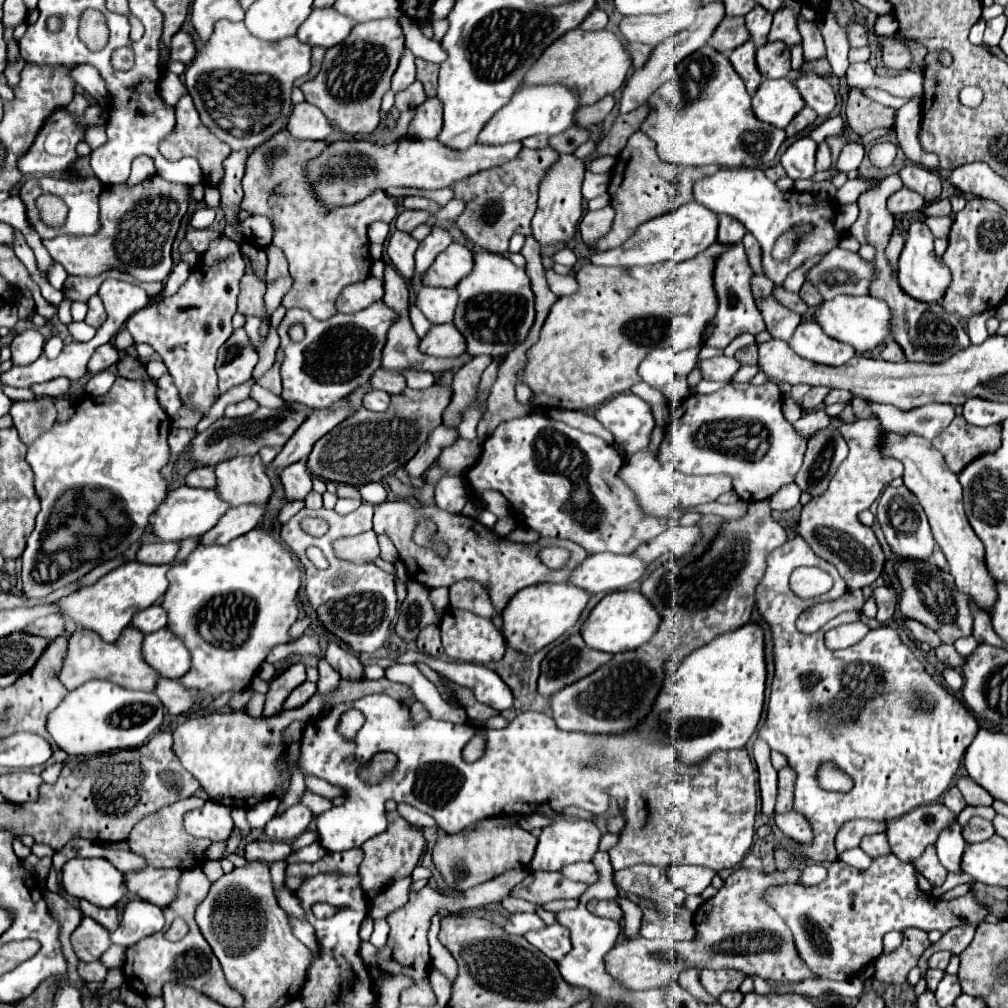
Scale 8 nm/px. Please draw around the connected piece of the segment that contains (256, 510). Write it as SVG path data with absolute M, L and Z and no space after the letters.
M267 503L233 507L221 517L221 521L209 533L205 533L201 537L201 543L203 545L211 545L211 543L225 545L231 539L235 539L239 535L245 535L247 531L255 529L257 523L265 517L265 513L267 513Z

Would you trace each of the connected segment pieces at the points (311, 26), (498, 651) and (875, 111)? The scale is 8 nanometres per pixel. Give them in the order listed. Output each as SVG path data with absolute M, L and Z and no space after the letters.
M323 7L313 9L307 21L299 27L297 37L299 41L315 47L321 45L325 49L339 45L355 27L355 21L351 21L347 15L339 13L335 7Z
M447 607L439 629L441 629L441 641L443 641L443 647L445 647L445 653L451 659L467 661L467 663L489 663L489 661L499 661L505 653L503 635L495 629L493 621L477 617L469 611Z
M855 89L849 93L847 125L857 135L867 135L875 127L891 127L891 107L877 103Z

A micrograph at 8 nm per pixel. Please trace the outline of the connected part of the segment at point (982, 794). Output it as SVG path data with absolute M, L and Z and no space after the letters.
M957 777L957 789L963 793L967 805L991 805L993 797L981 787L971 781L971 777Z

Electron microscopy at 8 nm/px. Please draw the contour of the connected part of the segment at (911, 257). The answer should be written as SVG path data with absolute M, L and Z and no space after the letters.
M921 223L909 225L907 237L905 237L905 247L899 257L899 285L901 285L901 289L907 295L911 295L913 299L929 301L929 303L939 301L951 283L951 271L933 251L933 239L935 237L925 223L923 225Z

